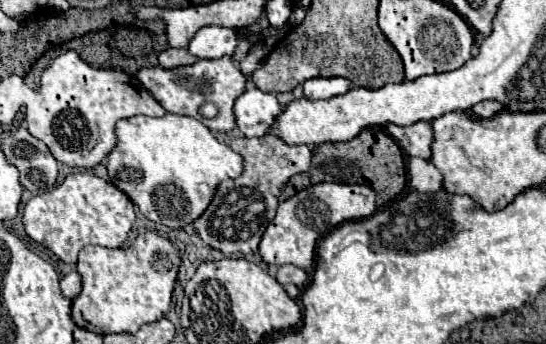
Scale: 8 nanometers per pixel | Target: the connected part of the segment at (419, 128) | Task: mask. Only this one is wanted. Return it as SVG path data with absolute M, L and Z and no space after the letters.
M417 121L409 127L387 125L389 135L401 145L407 155L417 155L423 159L431 159L431 143L433 143L433 129L427 121Z

